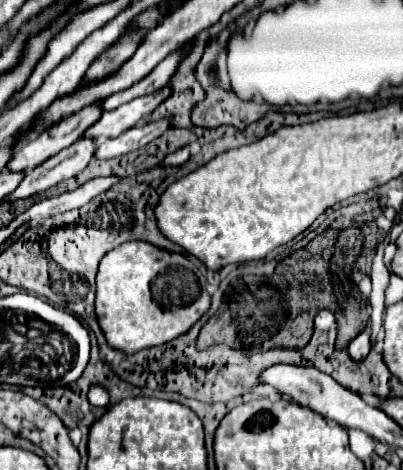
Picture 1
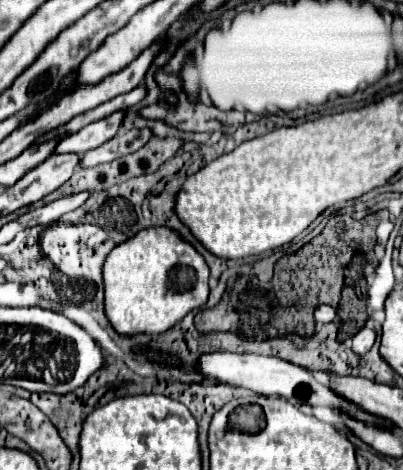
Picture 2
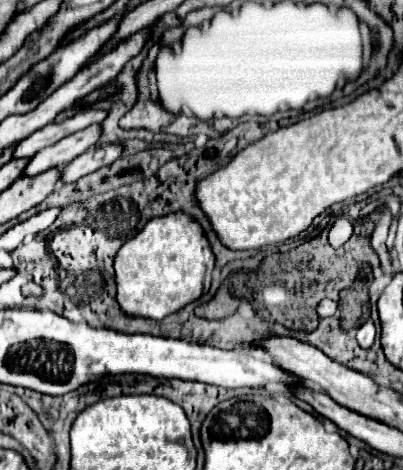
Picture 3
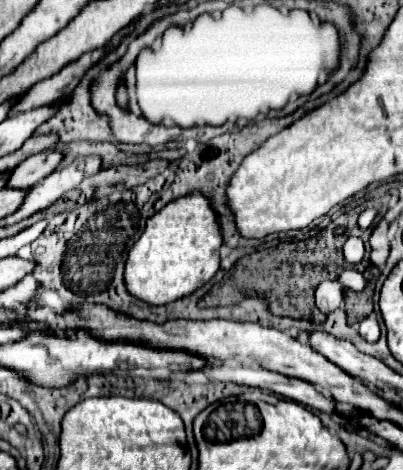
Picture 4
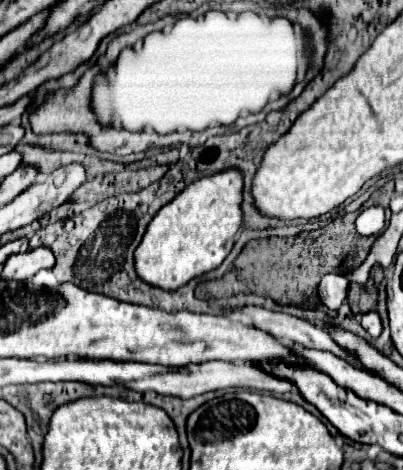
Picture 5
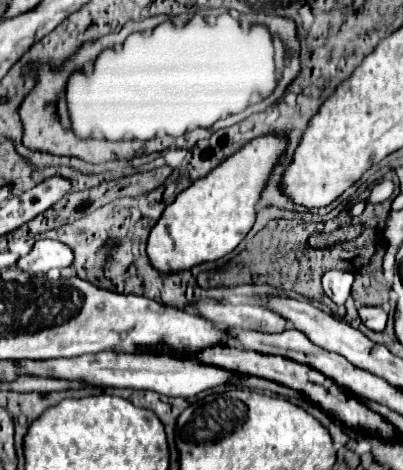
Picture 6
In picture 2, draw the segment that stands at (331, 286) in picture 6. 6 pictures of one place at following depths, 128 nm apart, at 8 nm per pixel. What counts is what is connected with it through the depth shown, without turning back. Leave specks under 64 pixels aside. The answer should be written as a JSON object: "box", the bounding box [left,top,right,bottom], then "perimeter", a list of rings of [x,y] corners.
{"box":[314,304,336,324],"perimeter":[[[322,304],[322,306],[318,306],[318,308],[316,308],[314,316],[316,316],[316,322],[318,322],[318,324],[332,322],[332,320],[336,318],[336,310],[334,310],[332,306],[326,306],[326,304]]]}

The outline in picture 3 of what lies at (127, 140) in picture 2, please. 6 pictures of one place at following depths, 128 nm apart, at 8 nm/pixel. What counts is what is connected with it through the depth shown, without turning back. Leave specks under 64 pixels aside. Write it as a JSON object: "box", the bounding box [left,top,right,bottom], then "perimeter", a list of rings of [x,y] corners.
{"box":[60,144,122,184],"perimeter":[[[106,144],[106,146],[100,146],[100,148],[88,148],[84,154],[80,154],[76,160],[72,160],[68,166],[62,168],[60,182],[72,184],[82,176],[92,174],[98,168],[112,164],[120,156],[122,156],[122,148],[114,146],[114,144]]]}

